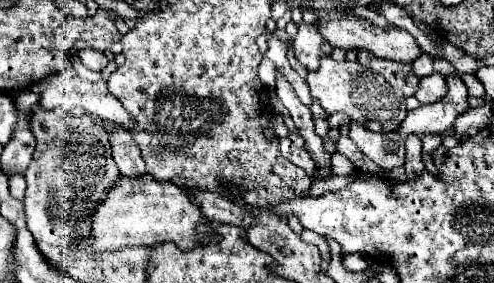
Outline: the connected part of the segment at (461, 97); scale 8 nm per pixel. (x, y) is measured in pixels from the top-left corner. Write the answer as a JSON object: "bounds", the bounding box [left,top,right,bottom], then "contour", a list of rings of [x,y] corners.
{"bounds":[399,74,469,138],"contour":[[[451,74],[445,80],[447,80],[445,98],[433,104],[423,104],[417,110],[409,112],[399,128],[401,138],[407,138],[409,134],[417,134],[419,138],[423,138],[425,134],[439,134],[443,130],[449,130],[455,118],[469,108],[467,88],[459,74]]]}

